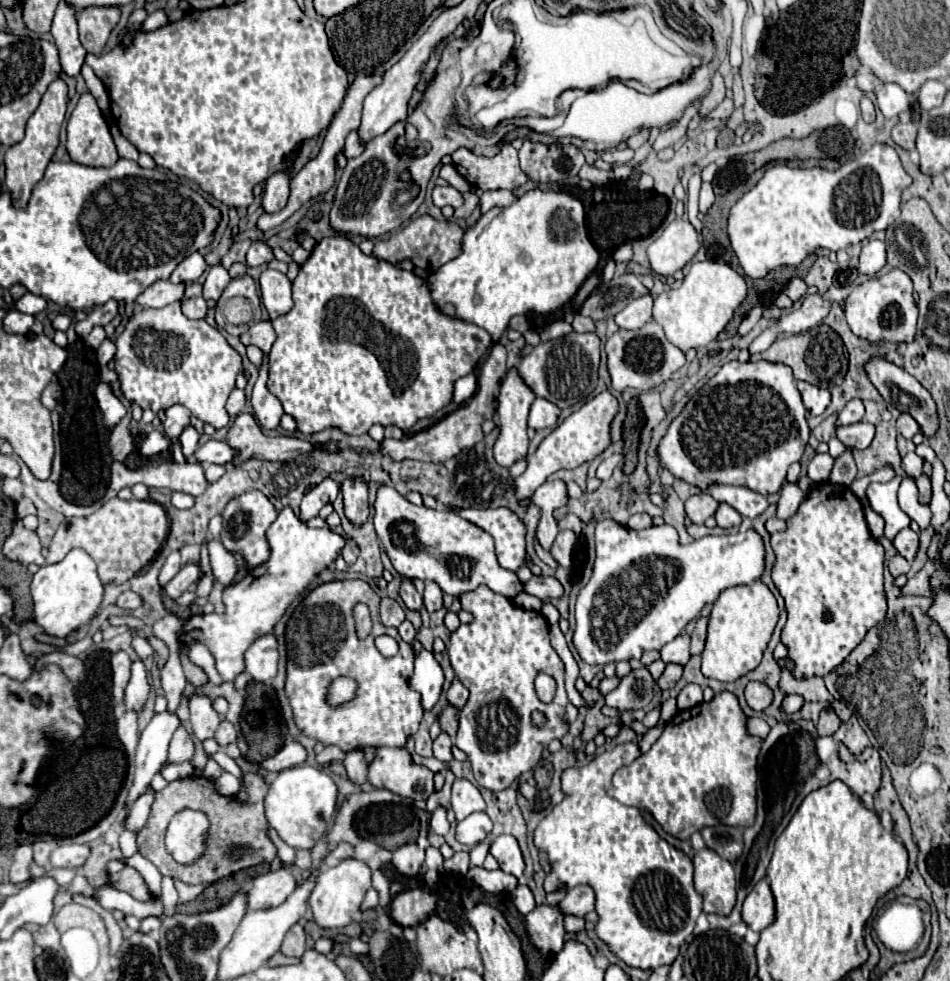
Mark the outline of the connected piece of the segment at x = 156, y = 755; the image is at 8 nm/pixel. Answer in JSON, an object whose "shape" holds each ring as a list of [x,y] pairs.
{"shape":[[[162,712],[162,714],[156,714],[142,730],[140,742],[136,748],[136,764],[134,764],[136,772],[126,798],[126,810],[130,810],[136,798],[148,788],[154,774],[160,772],[162,764],[168,758],[170,738],[178,726],[180,726],[180,720],[176,714]]]}

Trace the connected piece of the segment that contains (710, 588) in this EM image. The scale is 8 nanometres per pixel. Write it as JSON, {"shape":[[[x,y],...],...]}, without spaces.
{"shape":[[[614,520],[596,524],[596,562],[590,582],[576,598],[576,630],[574,646],[580,658],[592,666],[604,666],[620,660],[640,660],[646,650],[660,650],[674,640],[690,620],[694,620],[706,604],[712,604],[718,594],[730,586],[750,584],[760,580],[764,572],[764,540],[756,530],[704,536],[692,544],[682,546],[674,528],[652,526],[646,530],[632,530],[618,526]]]}

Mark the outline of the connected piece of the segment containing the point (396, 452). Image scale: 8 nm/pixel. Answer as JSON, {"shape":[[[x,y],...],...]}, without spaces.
{"shape":[[[498,344],[492,346],[490,356],[486,358],[486,364],[478,376],[478,390],[472,396],[472,400],[468,400],[466,404],[462,404],[458,410],[454,410],[452,414],[448,414],[444,420],[440,420],[438,424],[430,426],[428,430],[422,430],[414,436],[408,436],[406,440],[382,440],[380,442],[380,450],[382,454],[390,456],[392,460],[420,460],[420,462],[446,462],[448,458],[456,456],[460,450],[464,448],[472,448],[474,444],[478,444],[482,440],[482,420],[488,420],[494,416],[496,406],[498,406],[498,390],[500,390],[500,382],[502,376],[506,372],[506,348]]]}

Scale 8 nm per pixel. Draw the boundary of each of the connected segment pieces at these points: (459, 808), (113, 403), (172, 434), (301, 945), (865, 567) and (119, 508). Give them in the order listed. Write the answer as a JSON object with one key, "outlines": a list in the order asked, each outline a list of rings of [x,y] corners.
{"outlines":[[[[456,778],[452,784],[452,810],[456,820],[464,820],[472,812],[486,810],[486,802],[480,790],[466,778]]],[[[98,384],[96,388],[96,400],[98,400],[98,406],[104,414],[104,422],[114,428],[124,416],[126,416],[126,408],[124,404],[112,394],[110,390],[110,384]]],[[[172,406],[166,410],[166,420],[164,420],[164,432],[168,438],[178,440],[182,430],[190,426],[190,410],[184,406]]],[[[294,924],[288,934],[284,936],[284,942],[282,942],[282,948],[280,952],[286,954],[286,956],[302,956],[306,950],[306,934],[304,934],[304,928],[300,924]]],[[[830,482],[814,488],[800,504],[796,516],[788,518],[786,522],[788,528],[784,532],[772,534],[772,548],[776,552],[772,580],[784,596],[788,610],[788,620],[780,642],[788,648],[788,658],[794,662],[794,678],[806,680],[834,672],[864,640],[866,632],[886,618],[884,548],[872,538],[862,506],[852,490],[834,486]]],[[[112,498],[98,512],[90,516],[66,518],[60,524],[56,536],[52,538],[50,554],[46,562],[48,564],[60,562],[72,548],[82,548],[96,562],[100,580],[104,584],[110,584],[110,582],[120,584],[126,578],[132,578],[138,570],[142,570],[156,558],[156,554],[160,552],[168,536],[168,528],[170,528],[170,522],[165,509],[153,500]]]]}

